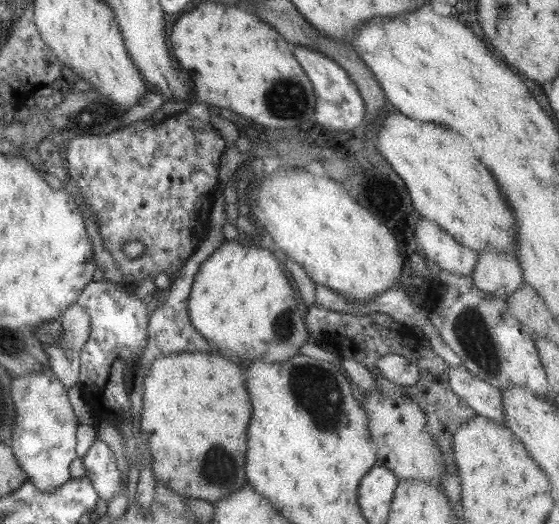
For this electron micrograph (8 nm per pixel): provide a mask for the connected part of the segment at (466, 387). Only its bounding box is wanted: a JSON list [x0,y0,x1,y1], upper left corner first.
[446,366,504,425]

